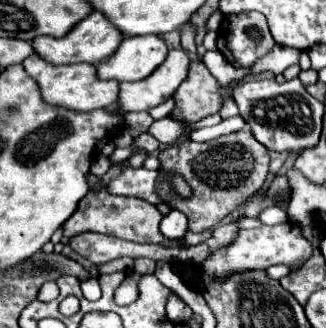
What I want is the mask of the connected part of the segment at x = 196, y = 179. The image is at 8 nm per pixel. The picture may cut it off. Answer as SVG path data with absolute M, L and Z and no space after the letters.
M239 130L203 144L183 140L161 150L159 160L161 172L169 170L171 176L179 174L185 178L189 188L193 188L193 196L189 196L189 200L183 196L173 196L171 200L171 208L185 212L191 232L205 232L223 222L263 186L269 168L267 148L259 144L249 130Z

